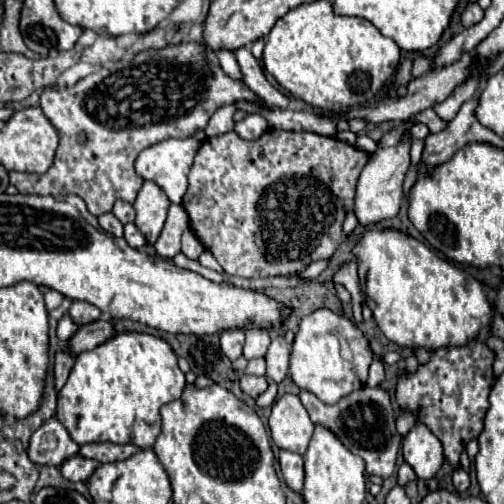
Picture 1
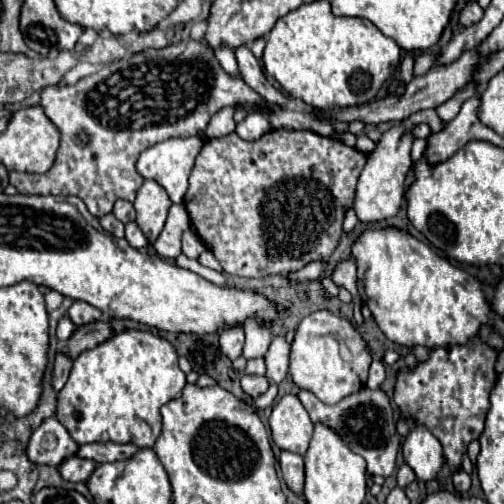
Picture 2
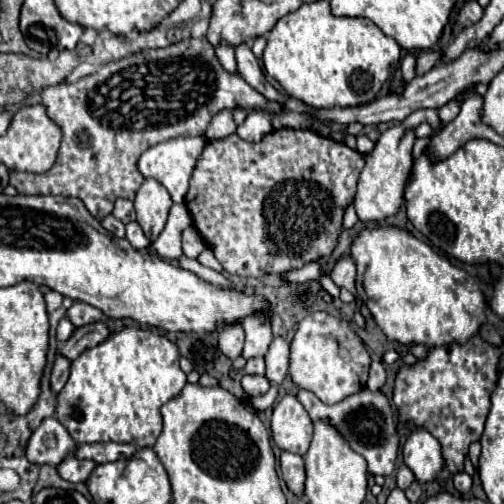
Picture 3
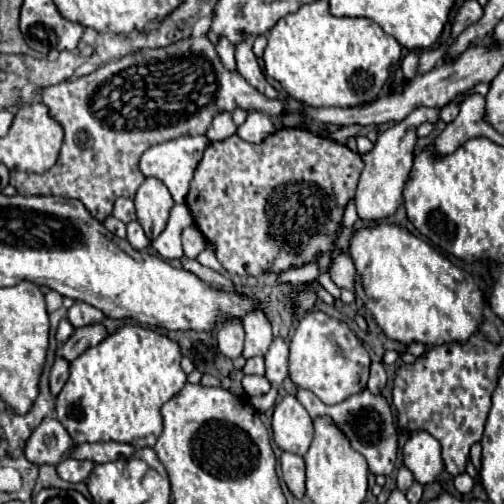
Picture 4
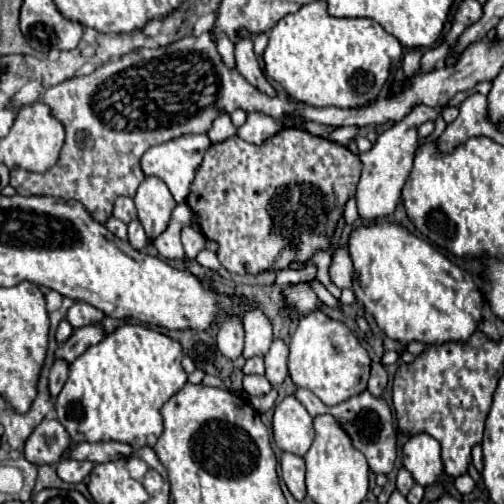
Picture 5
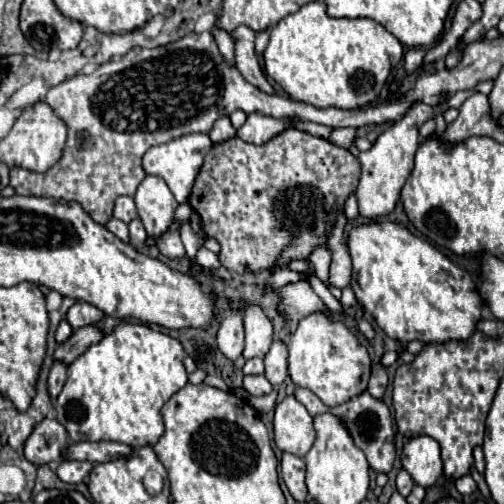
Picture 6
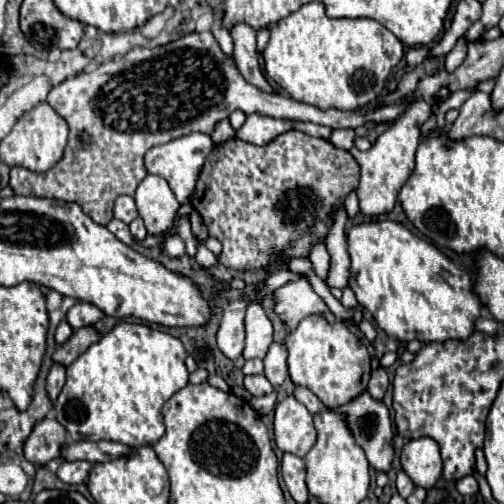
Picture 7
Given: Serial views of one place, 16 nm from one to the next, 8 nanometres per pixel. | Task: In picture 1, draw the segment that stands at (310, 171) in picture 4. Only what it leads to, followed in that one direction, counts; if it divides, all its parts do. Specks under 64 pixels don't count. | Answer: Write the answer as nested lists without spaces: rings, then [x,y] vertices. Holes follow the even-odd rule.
[[[268,130],[264,132],[258,140],[242,140],[236,132],[228,132],[224,136],[216,136],[216,138],[206,138],[200,146],[200,152],[196,154],[192,172],[190,172],[190,186],[188,192],[182,200],[184,210],[190,216],[190,228],[196,232],[196,236],[200,238],[200,242],[206,246],[206,250],[210,250],[214,254],[214,258],[220,262],[220,266],[224,268],[226,274],[234,274],[234,276],[244,276],[244,278],[266,278],[266,276],[290,276],[298,270],[302,270],[304,266],[308,266],[314,260],[322,260],[322,258],[330,258],[334,254],[334,250],[338,248],[340,240],[342,240],[342,222],[346,218],[346,212],[354,208],[354,190],[356,190],[356,182],[358,176],[362,172],[362,168],[368,162],[368,154],[360,152],[352,146],[348,146],[342,140],[336,138],[326,138],[314,132],[288,132],[288,130]],[[270,238],[272,240],[282,240],[282,242],[290,242],[290,250],[272,250],[270,248]]]

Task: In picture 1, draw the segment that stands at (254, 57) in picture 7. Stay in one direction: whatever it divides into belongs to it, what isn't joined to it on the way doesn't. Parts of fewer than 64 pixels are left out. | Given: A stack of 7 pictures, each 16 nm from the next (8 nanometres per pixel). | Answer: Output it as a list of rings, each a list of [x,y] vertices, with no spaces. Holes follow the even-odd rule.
[[[248,46],[238,48],[236,52],[236,60],[240,64],[240,72],[242,72],[242,80],[246,82],[248,88],[252,88],[268,106],[276,106],[276,108],[286,108],[288,106],[288,96],[284,96],[282,92],[278,92],[276,88],[272,88],[272,84],[266,80],[260,62],[252,56]]]

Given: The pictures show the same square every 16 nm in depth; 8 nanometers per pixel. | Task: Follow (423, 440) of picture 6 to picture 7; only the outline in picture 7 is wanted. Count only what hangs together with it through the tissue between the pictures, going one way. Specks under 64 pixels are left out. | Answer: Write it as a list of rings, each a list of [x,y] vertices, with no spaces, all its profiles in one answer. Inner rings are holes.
[[[418,438],[410,440],[400,454],[402,470],[408,472],[410,480],[430,490],[442,476],[442,458],[440,448],[432,438]]]

